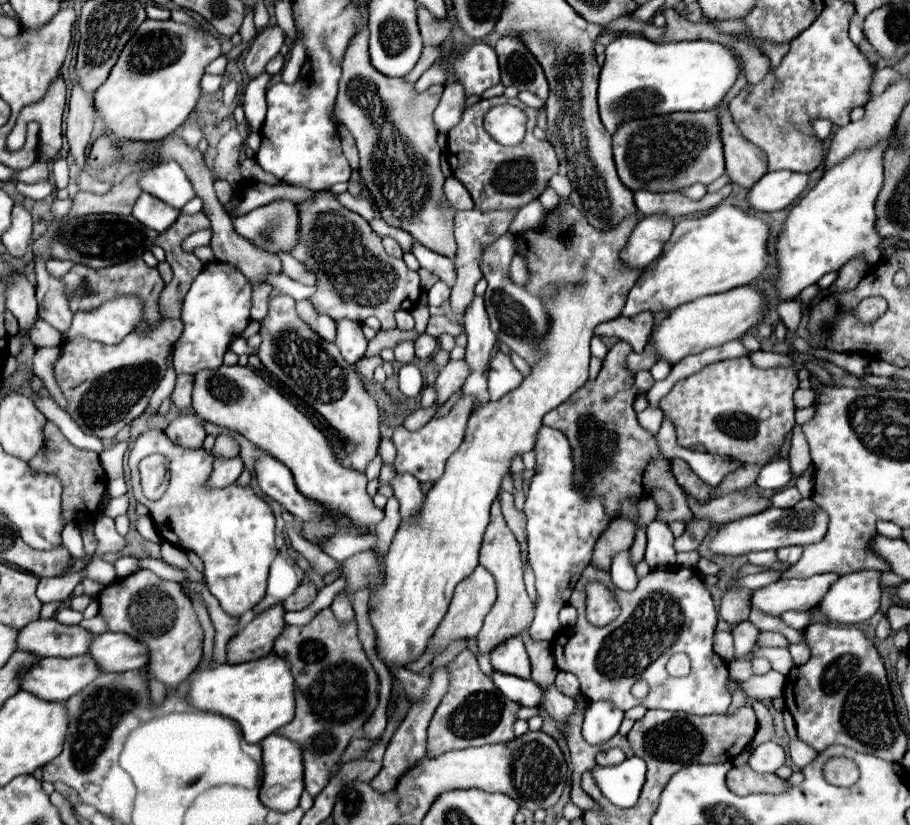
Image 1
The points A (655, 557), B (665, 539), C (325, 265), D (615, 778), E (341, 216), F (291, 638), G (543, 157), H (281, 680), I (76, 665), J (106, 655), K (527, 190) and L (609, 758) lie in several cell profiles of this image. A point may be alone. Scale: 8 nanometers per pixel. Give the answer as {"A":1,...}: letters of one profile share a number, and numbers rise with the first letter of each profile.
{"A":1,"B":1,"C":2,"D":3,"E":2,"F":4,"G":5,"H":6,"I":7,"J":8,"K":5,"L":9}

